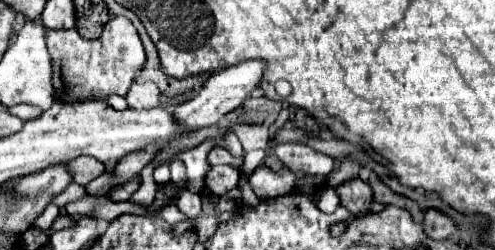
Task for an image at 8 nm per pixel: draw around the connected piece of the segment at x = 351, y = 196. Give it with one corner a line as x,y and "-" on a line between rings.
350,178
348,182
342,182
340,186
336,186
336,192
340,196
340,204
346,206
352,214
366,214
370,210
370,186
360,178

